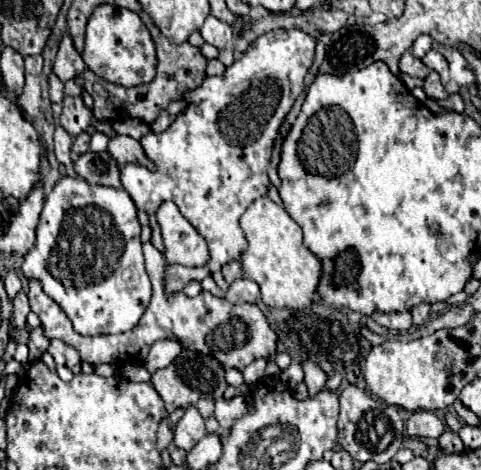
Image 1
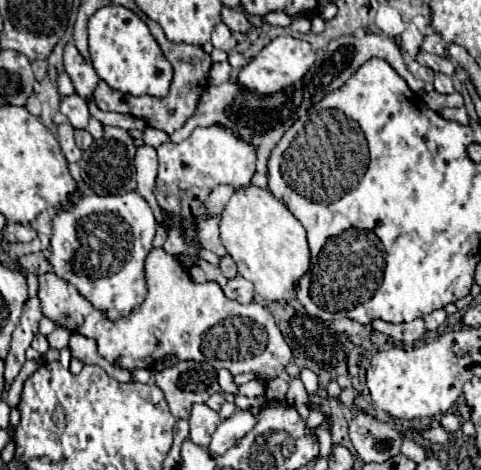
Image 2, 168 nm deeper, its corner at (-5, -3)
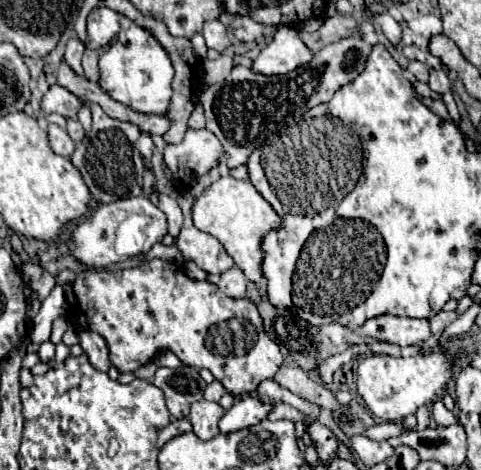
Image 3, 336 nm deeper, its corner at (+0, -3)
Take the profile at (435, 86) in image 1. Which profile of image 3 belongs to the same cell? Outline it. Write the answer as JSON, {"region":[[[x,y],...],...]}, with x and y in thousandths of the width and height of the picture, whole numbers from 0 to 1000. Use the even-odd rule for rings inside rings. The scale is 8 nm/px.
{"region":[[[898,147],[898,151],[894,151],[894,172],[890,172],[890,181],[894,181],[894,189],[898,189],[902,198],[915,198],[915,202],[923,202],[923,198],[936,194],[936,168],[931,168],[931,160],[927,160],[923,147],[915,147],[915,151]]]}

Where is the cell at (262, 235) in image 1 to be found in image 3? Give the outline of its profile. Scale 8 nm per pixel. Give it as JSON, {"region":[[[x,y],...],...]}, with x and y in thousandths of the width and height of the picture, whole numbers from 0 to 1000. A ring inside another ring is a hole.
{"region":[[[457,377],[449,389],[441,389],[399,436],[399,466],[403,479],[449,504],[474,543],[486,551],[491,568],[507,577],[516,598],[528,598],[532,606],[545,606],[553,594],[545,585],[545,555],[549,555],[549,534],[545,534],[545,504],[557,491],[582,487],[586,462],[570,449],[570,440],[524,398],[516,385],[495,385],[486,377]]]}

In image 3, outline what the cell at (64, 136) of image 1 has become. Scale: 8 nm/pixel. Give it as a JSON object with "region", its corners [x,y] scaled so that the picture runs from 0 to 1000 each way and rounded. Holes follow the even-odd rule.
{"region":[[[104,262],[100,266],[100,291],[104,291],[104,313],[112,326],[121,326],[129,334],[146,334],[154,326],[154,300],[146,296],[137,274]]]}

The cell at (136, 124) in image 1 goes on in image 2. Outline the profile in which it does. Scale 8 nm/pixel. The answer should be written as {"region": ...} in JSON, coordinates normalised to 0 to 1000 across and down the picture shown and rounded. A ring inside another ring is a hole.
{"region":[[[306,270],[306,274],[297,279],[297,300],[301,300],[301,309],[314,309],[314,313],[322,313],[322,317],[326,317],[335,304],[351,300],[351,287],[347,287],[347,283],[339,283],[339,279],[331,279],[331,274]]]}

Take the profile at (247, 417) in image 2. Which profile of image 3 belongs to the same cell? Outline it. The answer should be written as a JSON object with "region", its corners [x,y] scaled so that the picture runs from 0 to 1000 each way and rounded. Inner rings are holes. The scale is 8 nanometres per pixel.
{"region":[[[524,845],[491,853],[457,891],[457,900],[453,900],[457,921],[474,926],[474,921],[486,921],[499,913],[516,913],[516,909],[541,900],[557,883],[561,870],[565,870],[561,862],[549,862]]]}

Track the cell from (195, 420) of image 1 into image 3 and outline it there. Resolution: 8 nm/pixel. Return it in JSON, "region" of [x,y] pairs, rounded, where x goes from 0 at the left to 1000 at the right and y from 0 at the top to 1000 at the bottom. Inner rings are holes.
{"region":[[[407,853],[399,857],[395,870],[395,900],[403,909],[403,926],[412,934],[441,934],[449,930],[453,917],[453,896],[466,883],[466,870],[453,857],[437,857],[437,853]]]}

